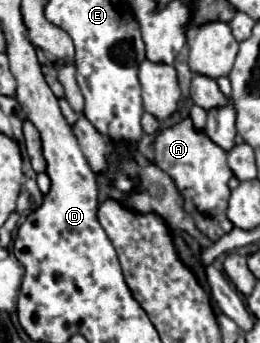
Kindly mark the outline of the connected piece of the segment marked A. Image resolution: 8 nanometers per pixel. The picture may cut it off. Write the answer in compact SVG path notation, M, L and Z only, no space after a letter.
M189 116L157 132L155 164L177 184L177 190L183 196L183 208L193 218L199 232L203 232L211 242L217 242L233 230L233 222L227 218L227 202L231 196L227 182L233 176L227 166L227 152L217 146L205 130L197 130Z

